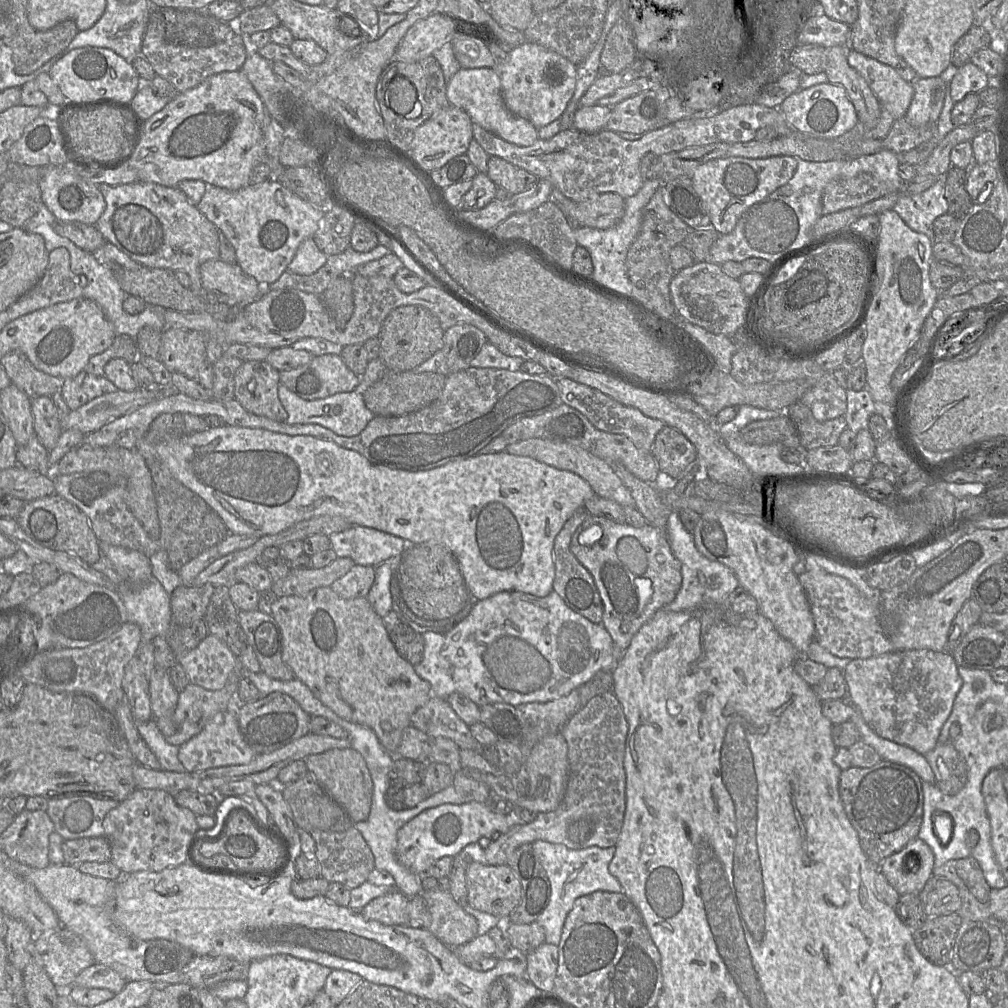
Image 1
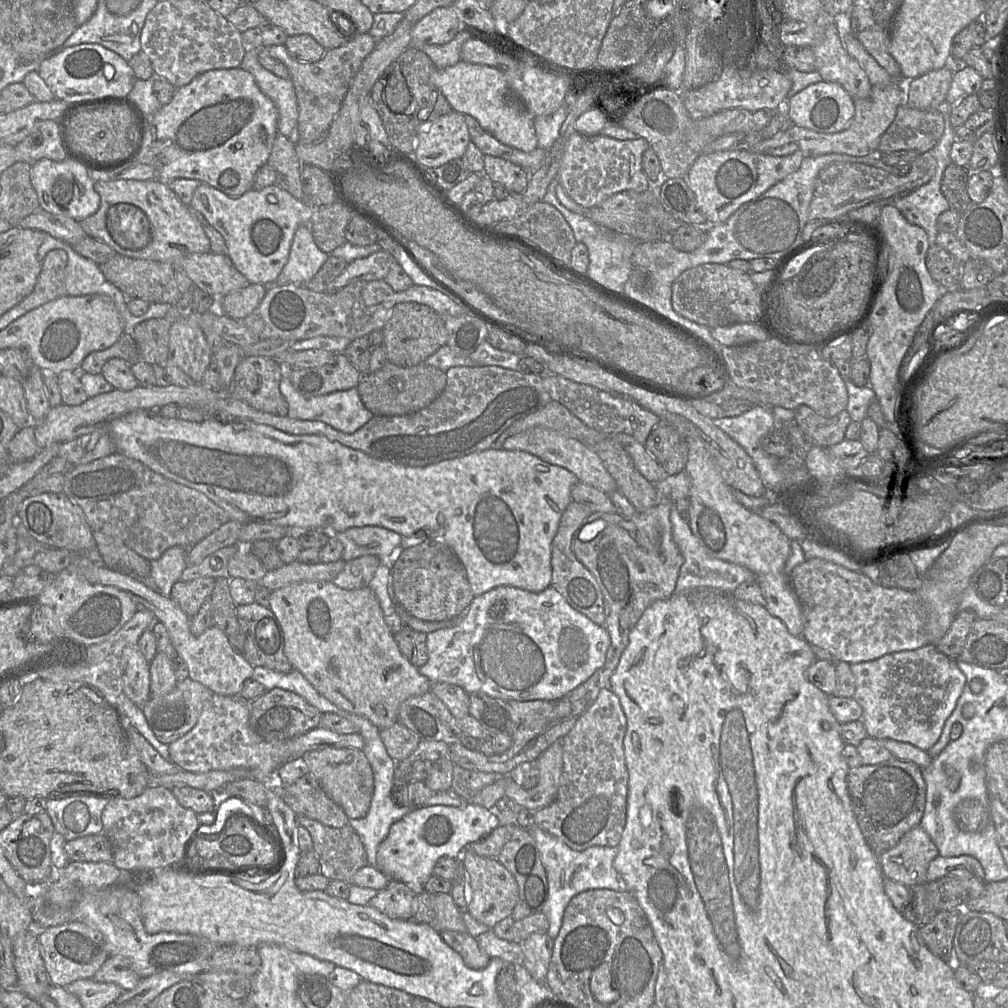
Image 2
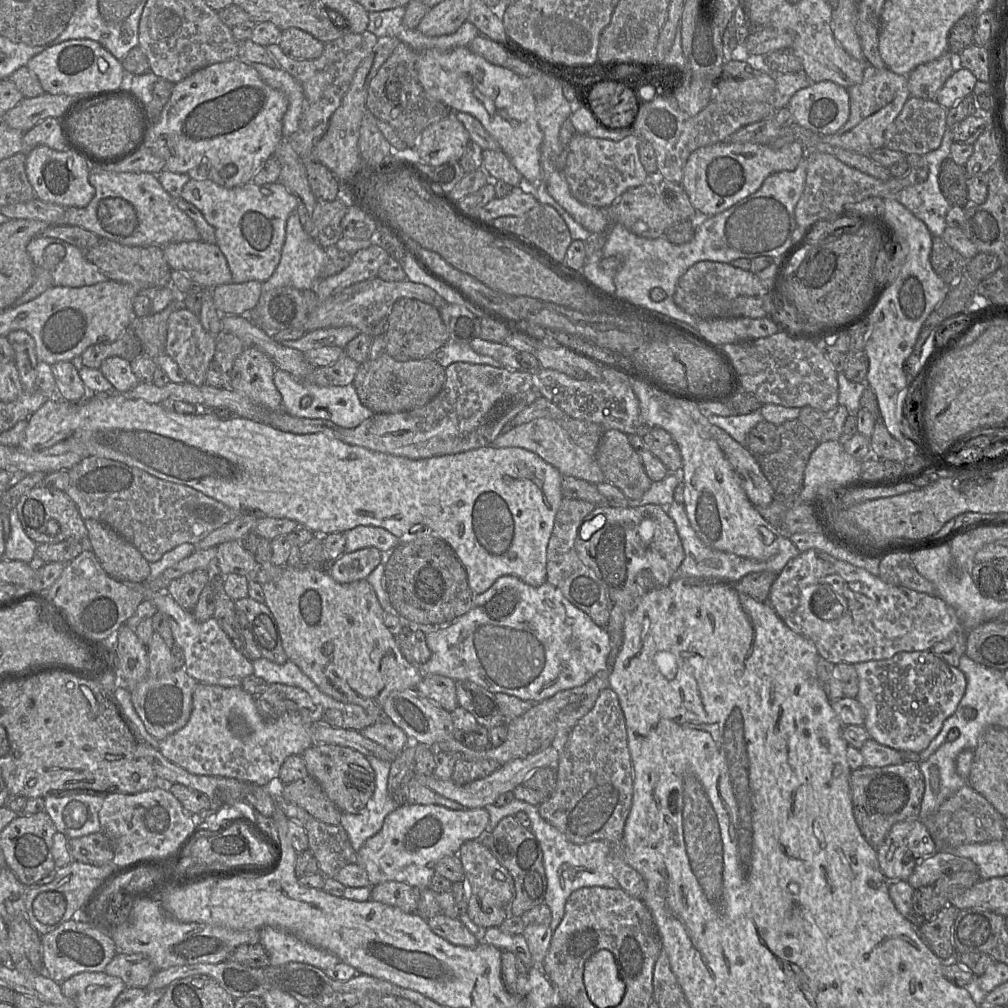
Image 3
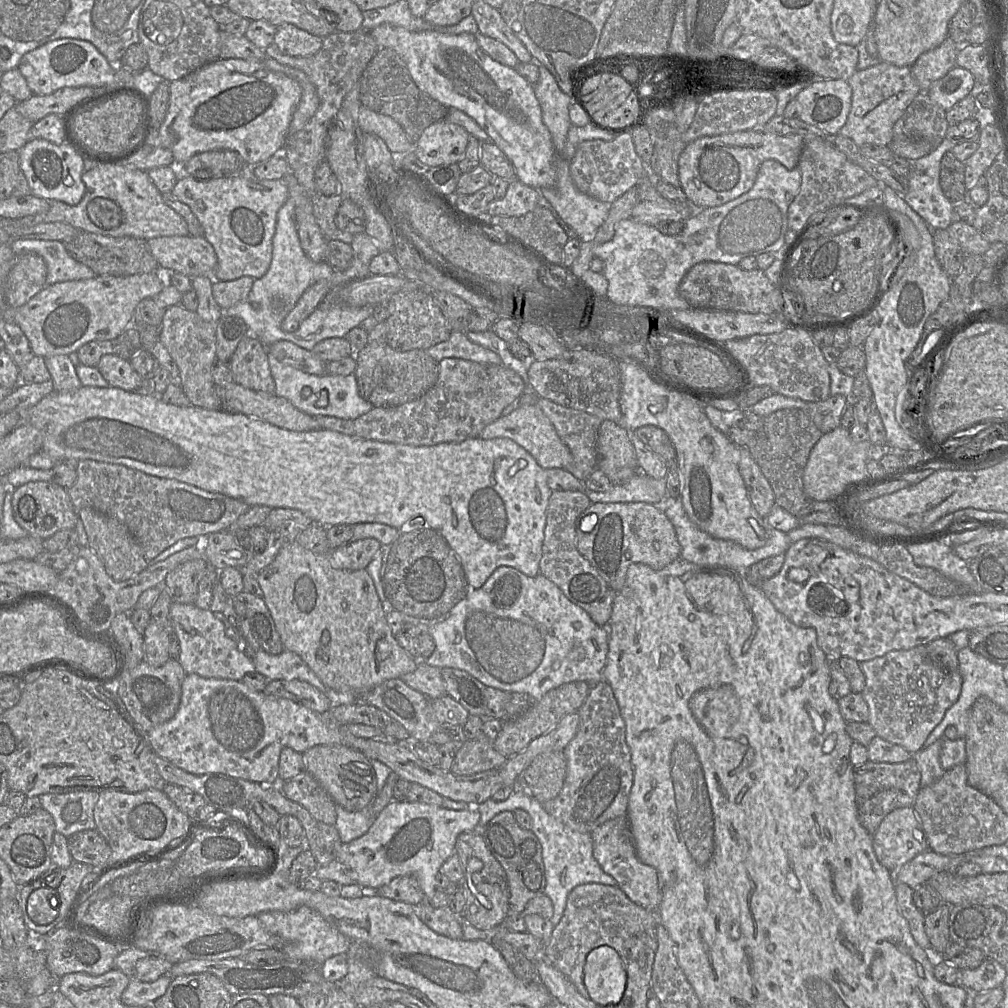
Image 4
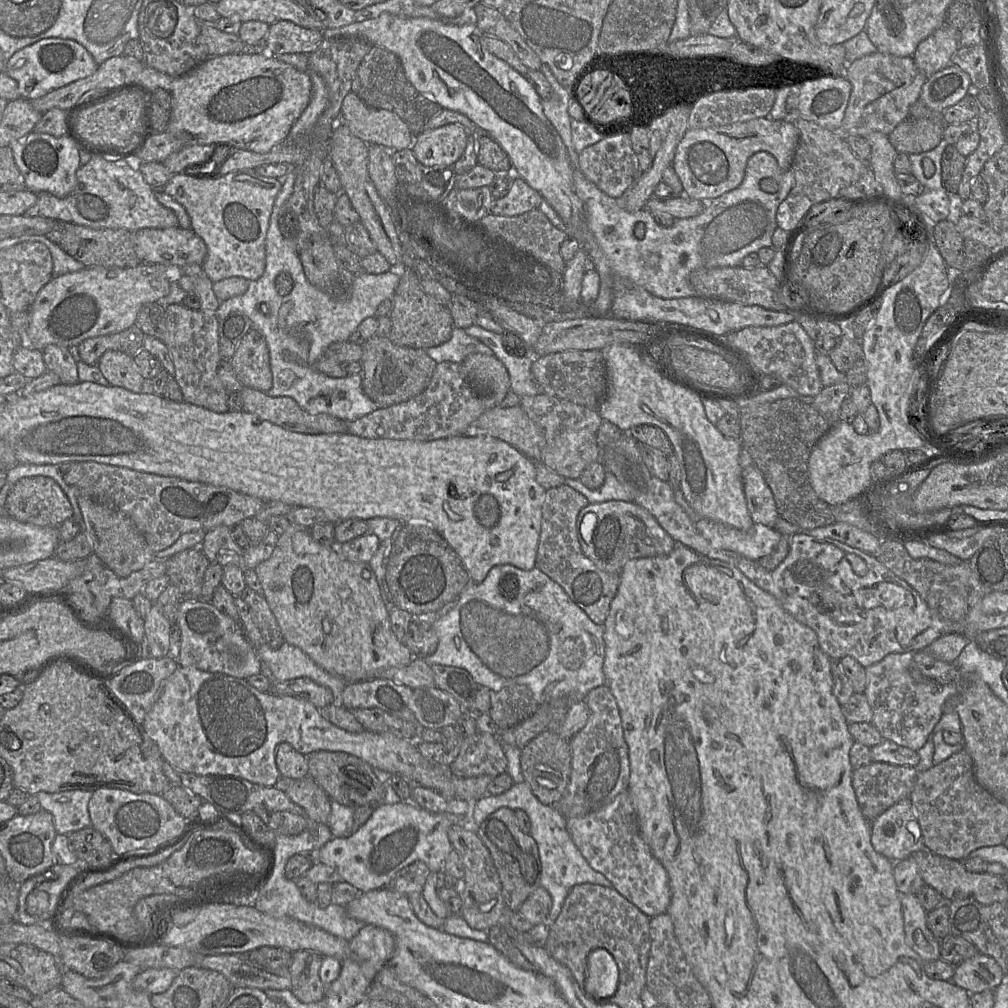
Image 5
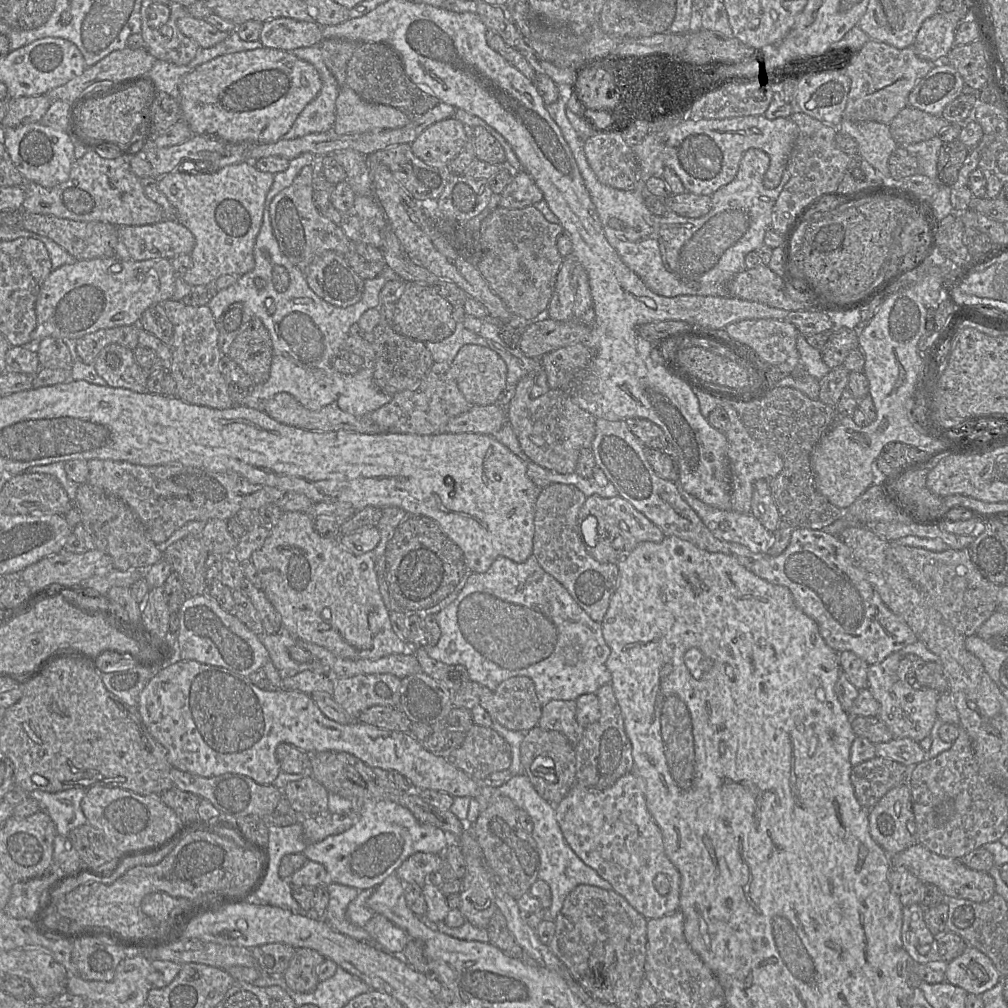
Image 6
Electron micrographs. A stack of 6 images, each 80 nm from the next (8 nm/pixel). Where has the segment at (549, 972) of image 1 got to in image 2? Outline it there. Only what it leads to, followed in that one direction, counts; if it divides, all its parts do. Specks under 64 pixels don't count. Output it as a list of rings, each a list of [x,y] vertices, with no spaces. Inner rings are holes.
[[[533,933],[521,942],[524,967],[531,976],[545,982],[553,952],[554,939],[548,933]]]

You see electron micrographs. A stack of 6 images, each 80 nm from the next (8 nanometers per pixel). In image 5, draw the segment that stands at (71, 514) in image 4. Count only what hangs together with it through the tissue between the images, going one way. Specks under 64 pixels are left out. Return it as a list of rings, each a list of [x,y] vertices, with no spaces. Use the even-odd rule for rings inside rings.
[[[46,476],[24,477],[15,482],[6,497],[5,510],[17,521],[44,527],[58,528],[73,516],[71,503],[62,488]]]

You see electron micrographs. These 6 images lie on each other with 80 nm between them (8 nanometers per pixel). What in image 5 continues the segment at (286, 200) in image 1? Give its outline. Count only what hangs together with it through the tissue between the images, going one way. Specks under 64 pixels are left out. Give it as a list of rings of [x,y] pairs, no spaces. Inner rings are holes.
[[[250,168],[218,178],[174,174],[162,189],[186,209],[191,230],[205,242],[207,254],[201,266],[214,283],[230,277],[256,280],[263,275],[265,239],[281,186],[276,178],[262,176]]]

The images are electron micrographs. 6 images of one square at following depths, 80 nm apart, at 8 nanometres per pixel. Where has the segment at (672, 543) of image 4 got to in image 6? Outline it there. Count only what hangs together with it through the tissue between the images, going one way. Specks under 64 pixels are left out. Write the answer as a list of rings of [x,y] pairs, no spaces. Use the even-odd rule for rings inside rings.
[[[617,495],[614,497],[588,496],[579,510],[578,524],[588,516],[597,519],[597,537],[595,545],[587,545],[586,550],[596,560],[602,563],[618,563],[641,542],[661,542],[666,536],[663,531],[638,511],[630,502]]]

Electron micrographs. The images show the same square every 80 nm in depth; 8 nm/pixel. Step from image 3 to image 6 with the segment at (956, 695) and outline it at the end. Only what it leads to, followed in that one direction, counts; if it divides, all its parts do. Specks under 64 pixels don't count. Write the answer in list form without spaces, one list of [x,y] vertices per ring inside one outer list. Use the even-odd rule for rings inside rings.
[[[898,651],[887,656],[880,663],[869,665],[868,685],[872,696],[879,702],[877,717],[888,727],[893,739],[910,738],[916,742],[930,735],[937,716],[937,702],[940,693],[933,689],[912,688],[897,675],[903,655]]]

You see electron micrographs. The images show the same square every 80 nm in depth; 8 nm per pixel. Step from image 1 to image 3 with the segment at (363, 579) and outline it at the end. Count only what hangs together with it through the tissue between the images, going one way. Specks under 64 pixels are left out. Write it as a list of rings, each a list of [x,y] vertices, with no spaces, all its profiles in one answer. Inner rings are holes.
[[[375,547],[344,553],[329,566],[329,573],[338,583],[367,579],[381,562],[381,551]]]

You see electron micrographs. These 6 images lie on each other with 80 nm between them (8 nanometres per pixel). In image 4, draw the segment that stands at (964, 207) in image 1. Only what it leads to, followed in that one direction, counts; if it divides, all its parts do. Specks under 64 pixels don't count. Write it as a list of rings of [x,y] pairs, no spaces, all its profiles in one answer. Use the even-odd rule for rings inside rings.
[[[951,150],[947,151],[940,163],[940,186],[952,203],[968,199],[964,175],[964,163],[959,161]]]

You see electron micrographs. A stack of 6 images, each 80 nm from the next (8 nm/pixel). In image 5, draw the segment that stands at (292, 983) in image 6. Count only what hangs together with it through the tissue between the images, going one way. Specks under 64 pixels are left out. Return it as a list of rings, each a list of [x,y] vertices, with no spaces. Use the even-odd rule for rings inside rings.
[[[301,950],[293,953],[289,964],[291,990],[304,1003],[322,1001],[326,995],[326,986],[319,977],[319,969],[324,960],[320,953]]]

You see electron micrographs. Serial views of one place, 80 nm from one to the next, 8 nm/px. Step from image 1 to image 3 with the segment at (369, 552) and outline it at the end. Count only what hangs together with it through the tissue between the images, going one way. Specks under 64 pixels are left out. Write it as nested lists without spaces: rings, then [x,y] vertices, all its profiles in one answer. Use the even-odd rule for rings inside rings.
[[[360,525],[344,533],[346,545],[344,553],[351,553],[368,547],[375,547],[381,552],[397,547],[400,539],[388,530],[371,525]]]

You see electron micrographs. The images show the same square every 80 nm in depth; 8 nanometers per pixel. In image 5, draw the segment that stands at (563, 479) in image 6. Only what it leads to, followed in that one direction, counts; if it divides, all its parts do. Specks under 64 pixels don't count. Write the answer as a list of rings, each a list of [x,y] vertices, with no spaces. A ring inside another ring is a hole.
[[[610,471],[605,472],[605,480],[597,489],[586,487],[579,478],[565,478],[564,483],[583,494],[590,503],[609,500],[631,501],[631,495]]]

